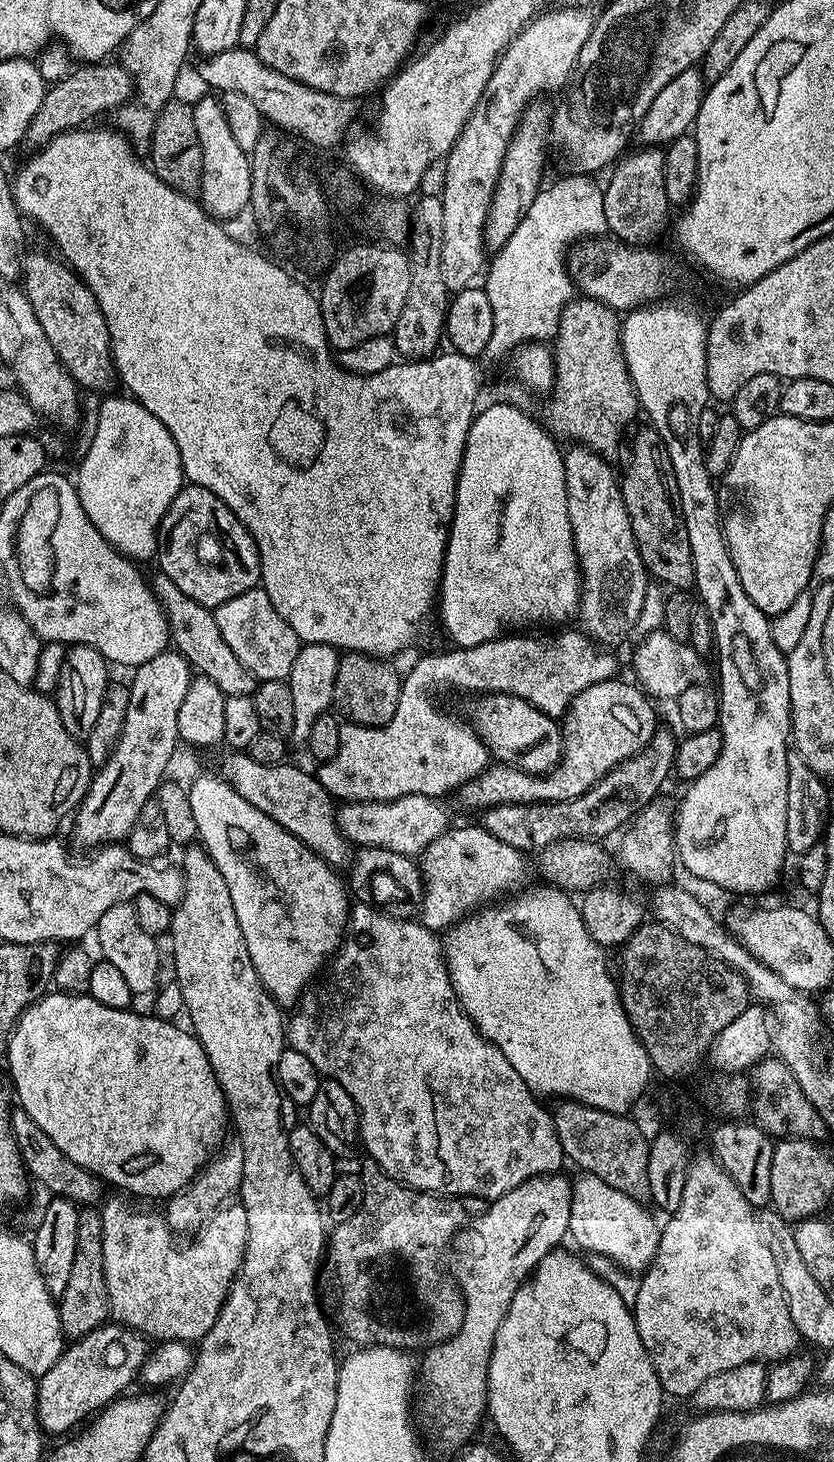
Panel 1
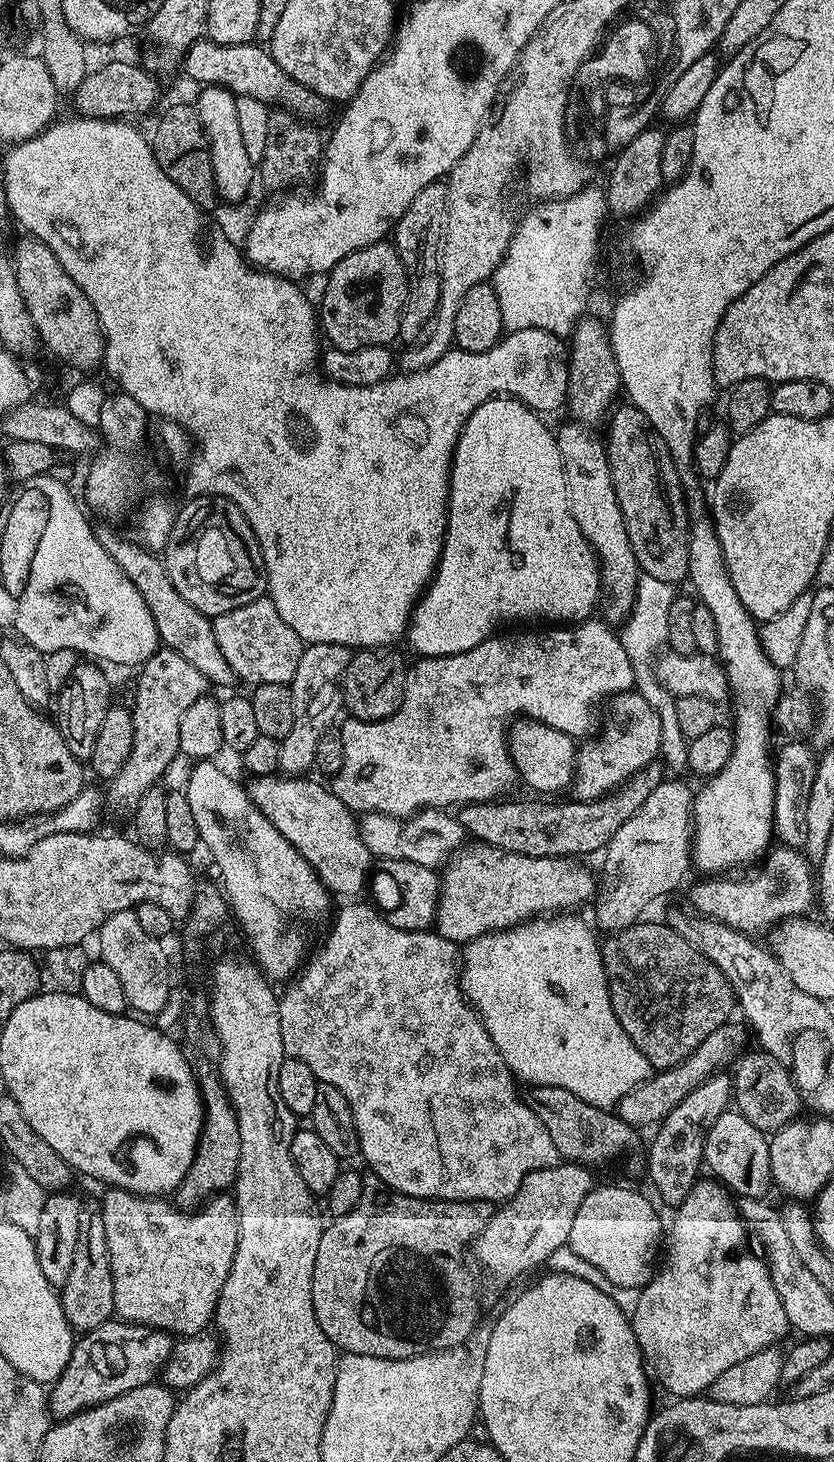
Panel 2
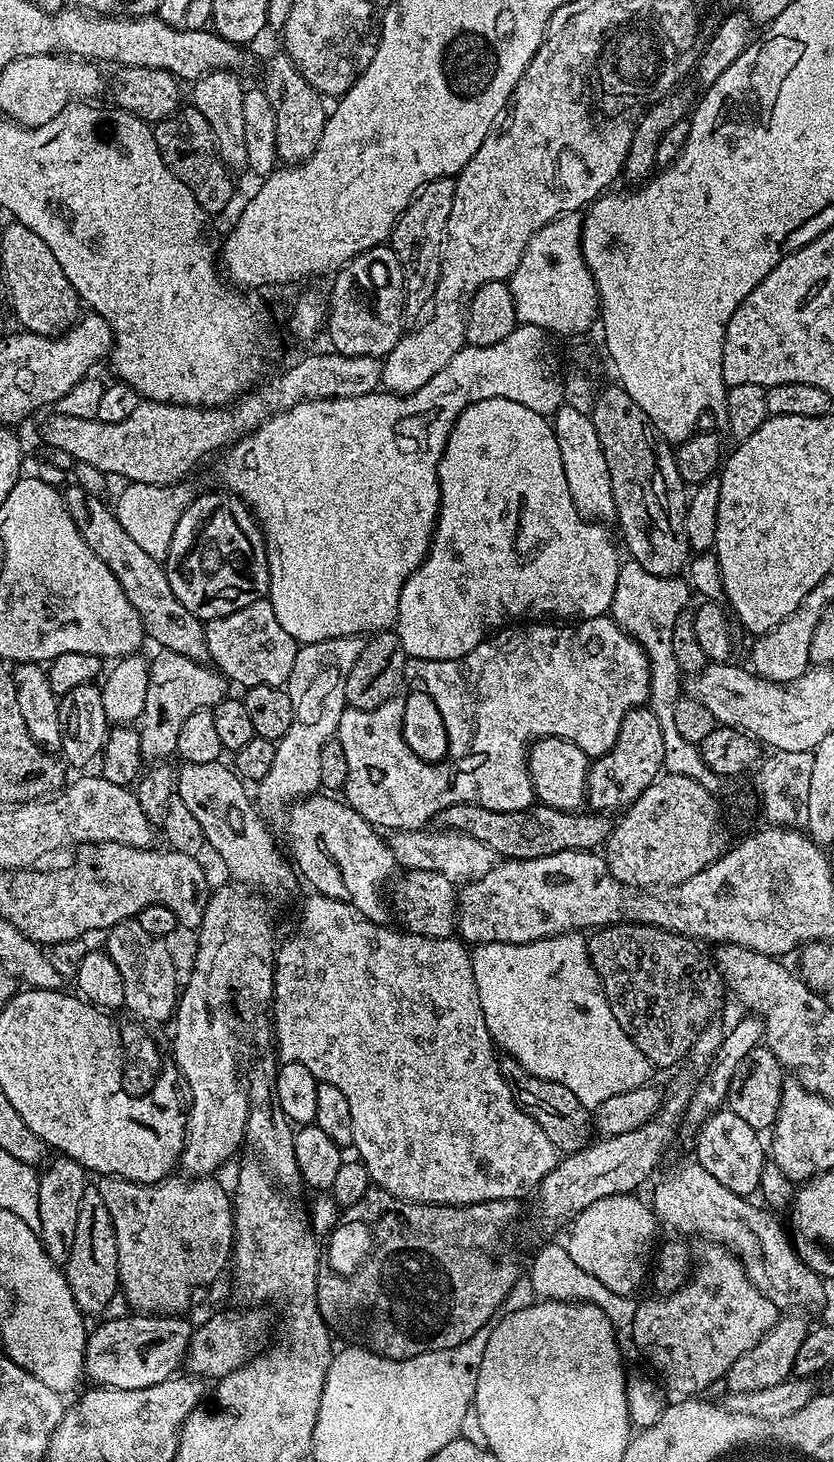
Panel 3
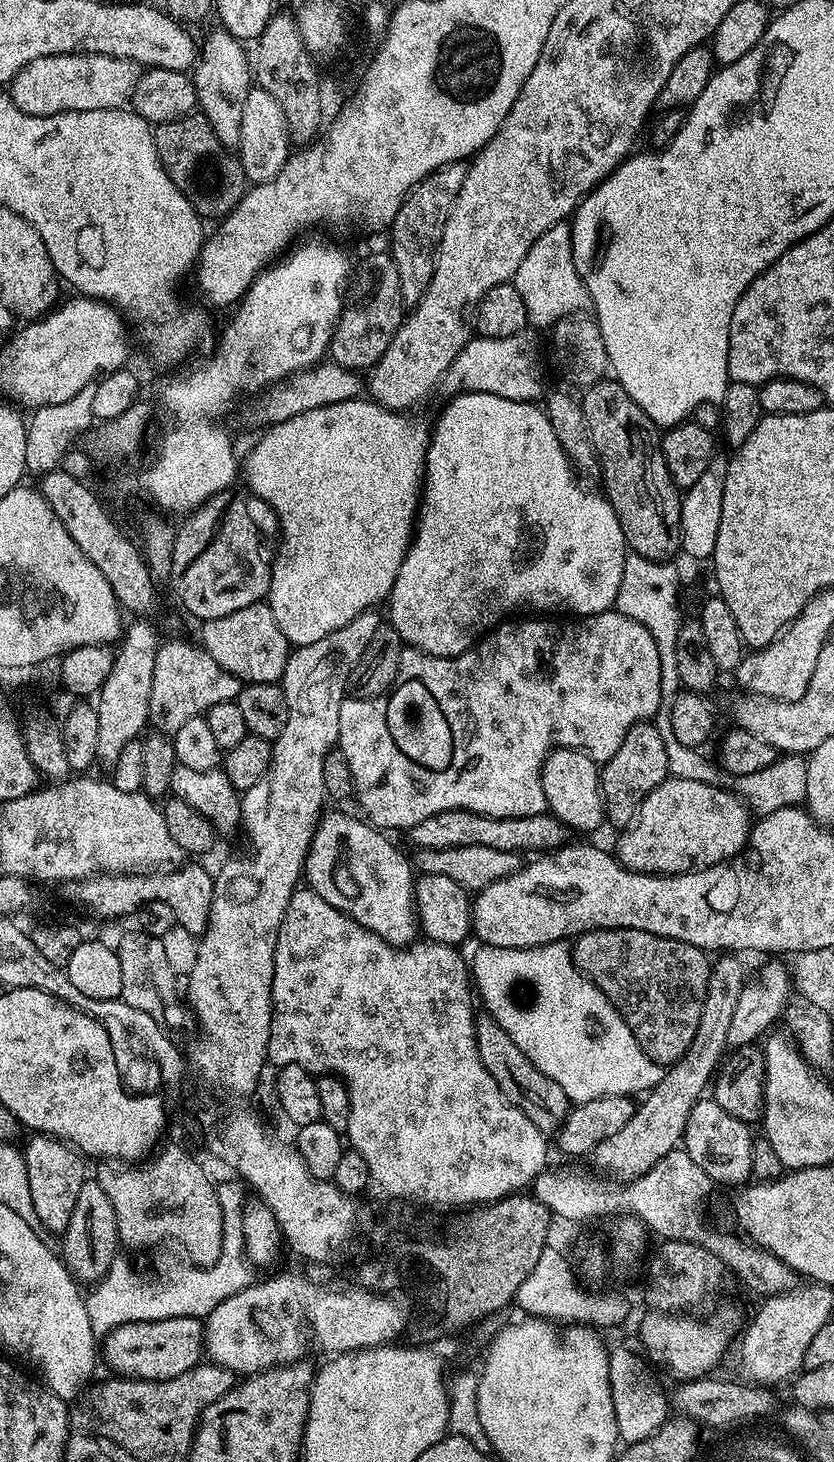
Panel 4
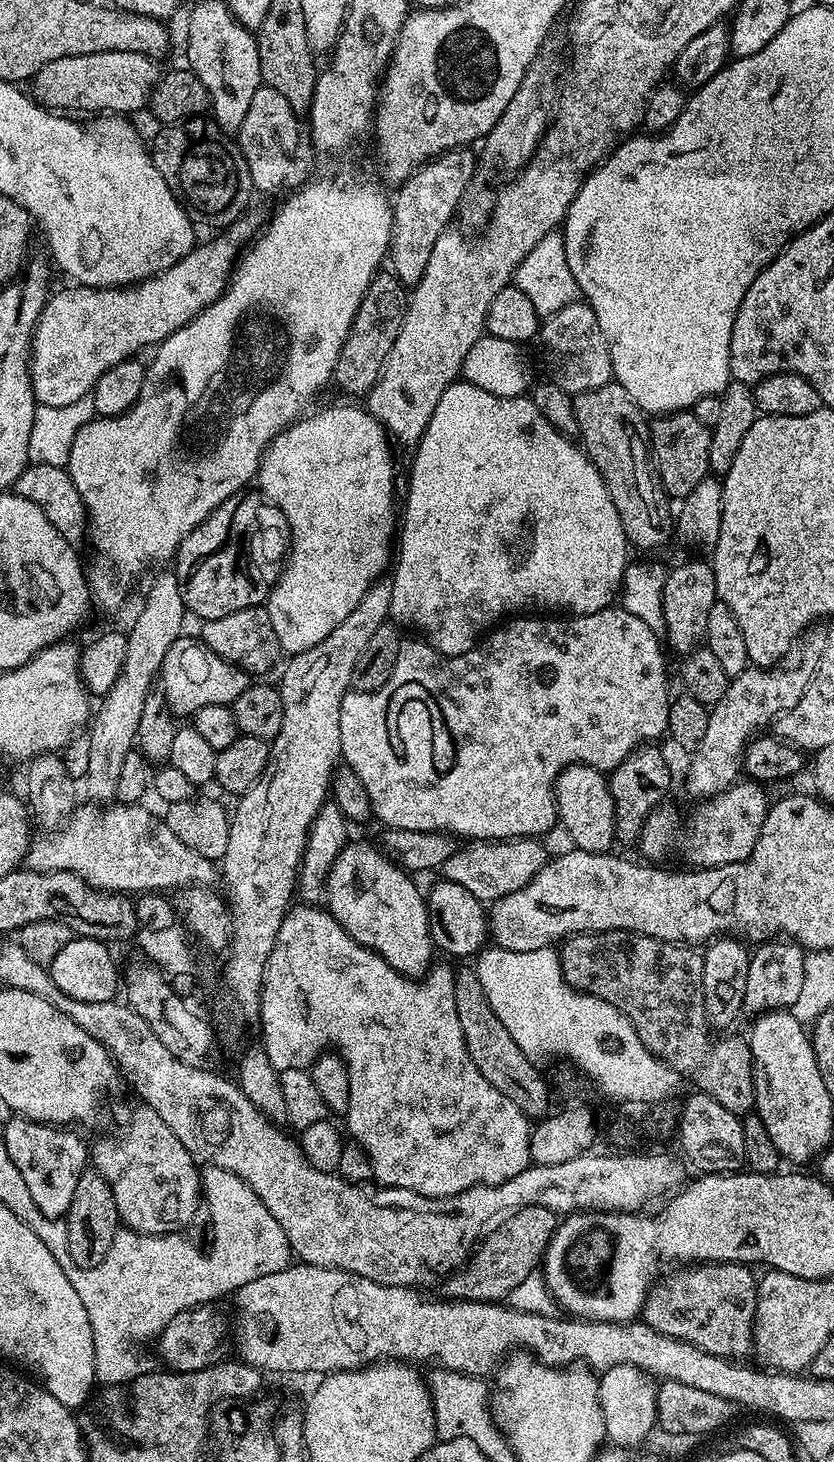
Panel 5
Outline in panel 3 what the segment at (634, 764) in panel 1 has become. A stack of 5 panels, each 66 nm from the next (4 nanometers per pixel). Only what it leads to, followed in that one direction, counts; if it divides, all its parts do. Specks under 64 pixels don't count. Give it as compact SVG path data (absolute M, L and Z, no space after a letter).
M541 803L526 810L509 812L486 810L486 806L477 804L455 804L446 806L446 810L439 812L434 820L435 823L440 823L437 825L443 826L449 832L470 834L470 838L478 838L478 842L486 842L486 846L490 846L490 850L494 850L497 857L505 860L529 860L566 850L587 852L599 849L612 832L613 821L604 814L580 815L584 814L579 811L554 810Z

